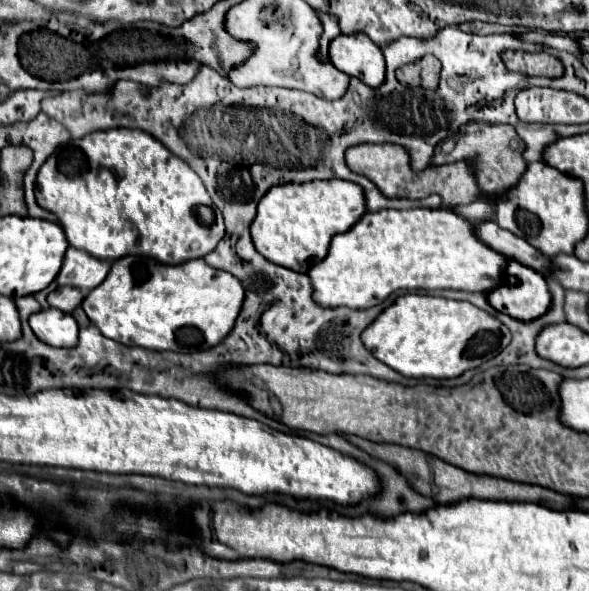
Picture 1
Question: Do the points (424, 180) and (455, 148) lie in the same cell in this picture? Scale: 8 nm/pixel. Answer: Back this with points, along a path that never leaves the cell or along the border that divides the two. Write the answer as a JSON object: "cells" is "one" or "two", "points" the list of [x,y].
{"cells":"two","points":[[430,164],[444,165],[461,162],[462,160],[474,161],[474,166],[476,167],[476,178],[483,195]]}

